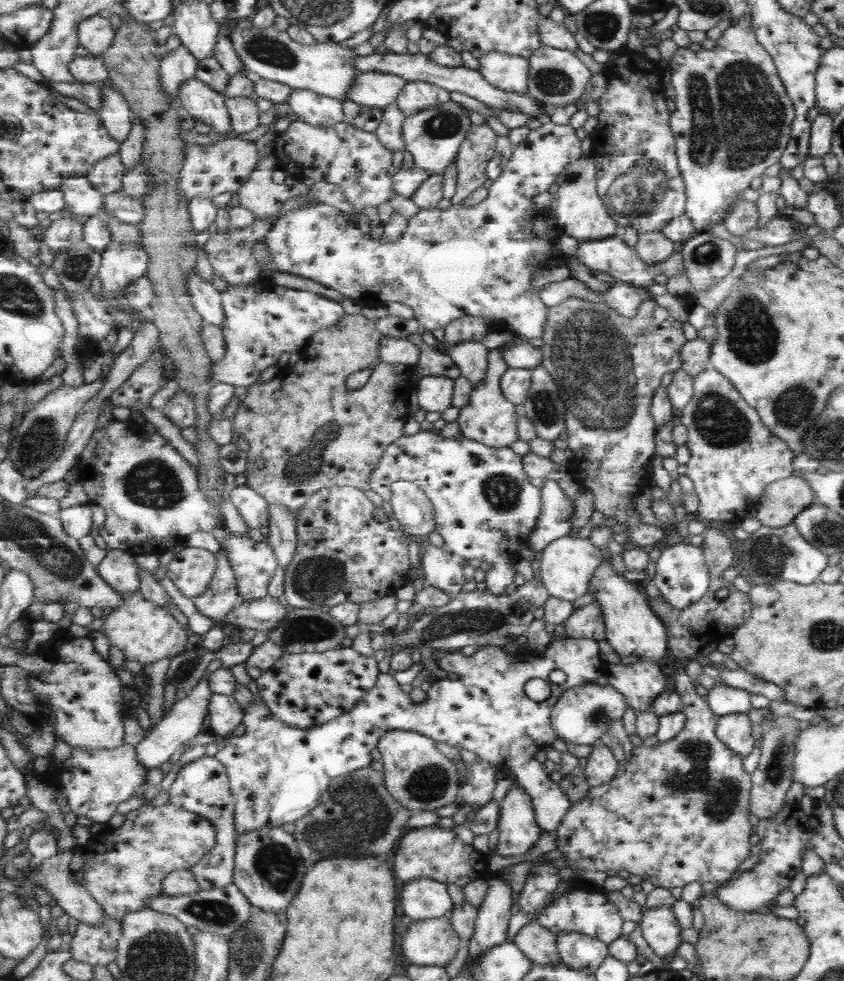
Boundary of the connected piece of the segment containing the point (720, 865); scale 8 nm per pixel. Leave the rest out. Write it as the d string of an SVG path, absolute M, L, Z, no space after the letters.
M677 660L673 663L672 680L674 681L675 690L682 696L683 703L687 706L686 713L686 725L681 731L679 736L671 739L671 742L658 742L654 746L643 746L639 742L635 741L632 756L629 759L627 766L619 766L619 772L611 782L599 786L591 787L588 792L588 796L571 806L570 813L567 814L566 818L559 825L555 834L557 835L557 842L559 842L559 849L566 856L566 864L571 868L577 868L580 871L595 871L595 872L607 872L607 870L614 870L622 874L631 874L641 877L642 880L649 881L655 888L672 889L681 888L683 889L687 884L693 882L702 883L723 883L727 881L731 872L749 856L749 812L750 799L749 799L749 774L743 772L741 768L741 758L739 755L731 751L729 747L721 743L717 738L717 734L713 734L713 730L716 730L715 720L718 720L717 716L709 718L711 712L710 708L707 708L705 700L695 692L694 681L691 676L687 674L685 670L684 662Z

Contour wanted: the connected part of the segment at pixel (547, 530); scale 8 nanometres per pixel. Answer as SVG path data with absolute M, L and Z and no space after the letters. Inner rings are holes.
M544 481L541 489L543 497L541 516L527 547L535 553L542 552L553 541L568 536L573 528L571 518L575 514L574 500L565 494L558 481Z

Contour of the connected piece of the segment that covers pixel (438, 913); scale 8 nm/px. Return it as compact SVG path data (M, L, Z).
M419 878L403 884L401 908L405 915L415 921L450 916L454 904L454 899L443 882Z

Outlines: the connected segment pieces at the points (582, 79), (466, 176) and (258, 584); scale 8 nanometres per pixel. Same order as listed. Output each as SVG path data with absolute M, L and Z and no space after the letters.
M541 45L539 50L528 59L530 62L529 94L544 103L550 109L576 104L586 95L591 86L591 70L585 66L570 50L561 50L554 46Z
M484 120L470 128L462 148L458 152L456 192L451 198L453 204L462 202L481 188L490 178L487 174L489 161L495 156L498 135Z
M239 533L220 537L222 550L230 559L238 581L238 589L245 601L267 596L267 586L277 570L278 555L268 541L255 542Z

